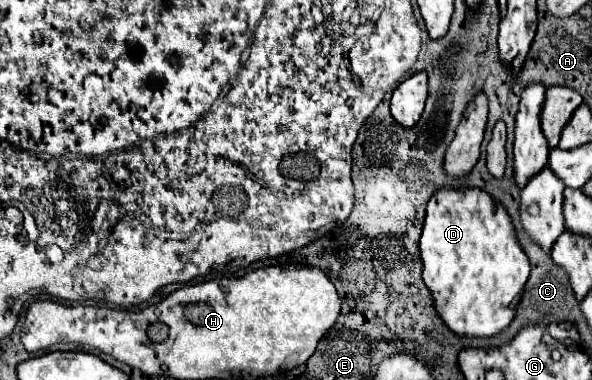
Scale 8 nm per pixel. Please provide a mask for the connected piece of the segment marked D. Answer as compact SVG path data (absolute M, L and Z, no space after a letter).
M439 188L427 202L427 216L421 234L423 280L433 294L435 308L443 322L459 336L489 338L505 330L515 318L515 308L529 278L529 260L523 252L511 216L505 206L495 202L479 188Z

